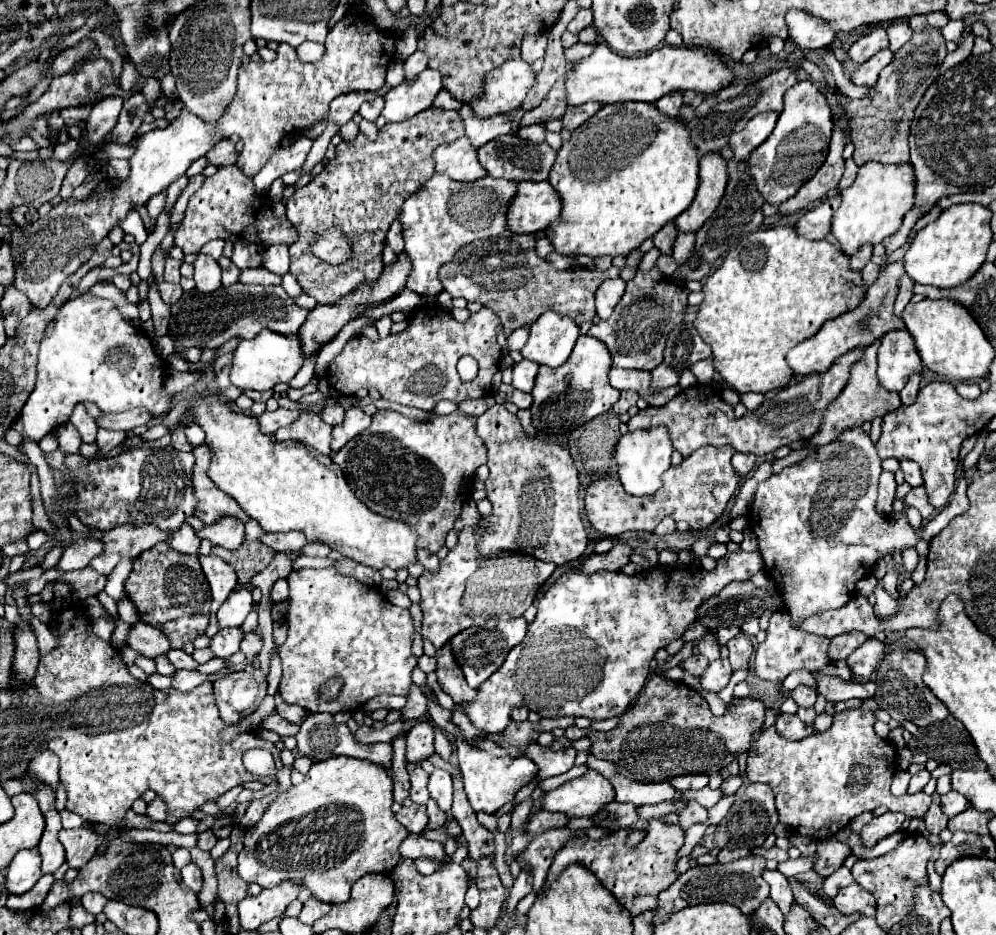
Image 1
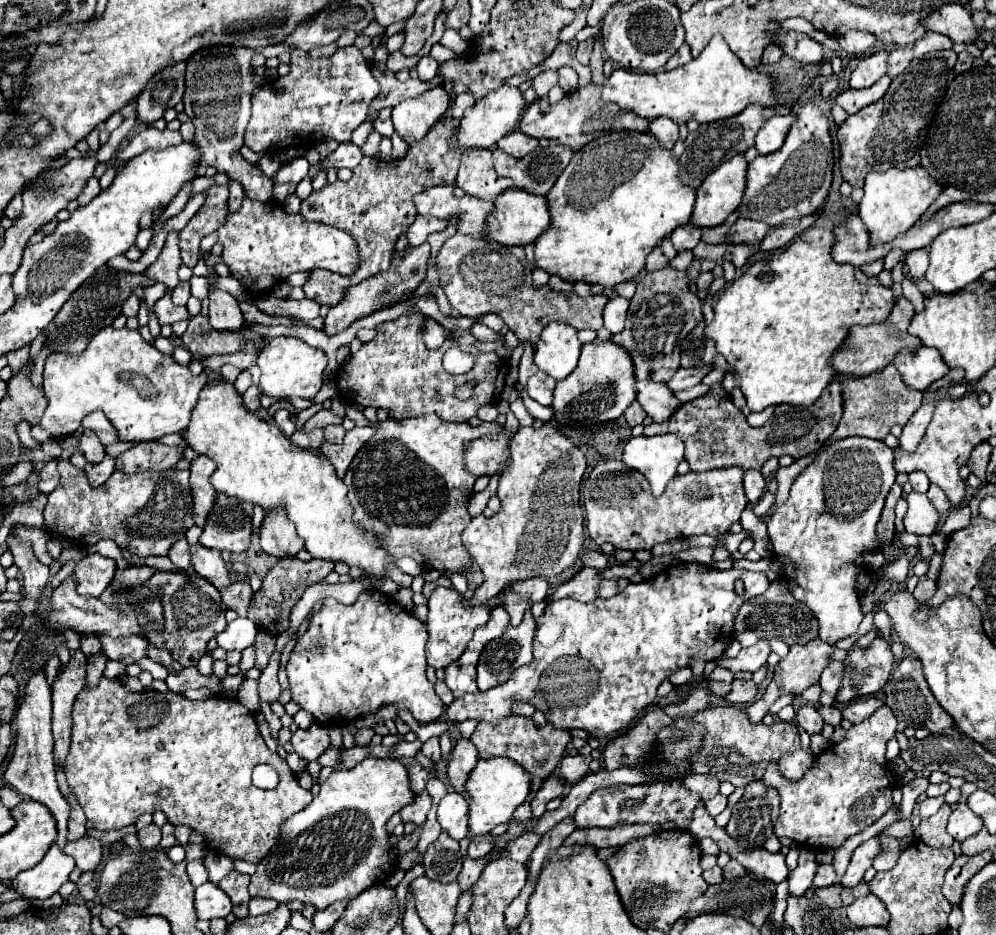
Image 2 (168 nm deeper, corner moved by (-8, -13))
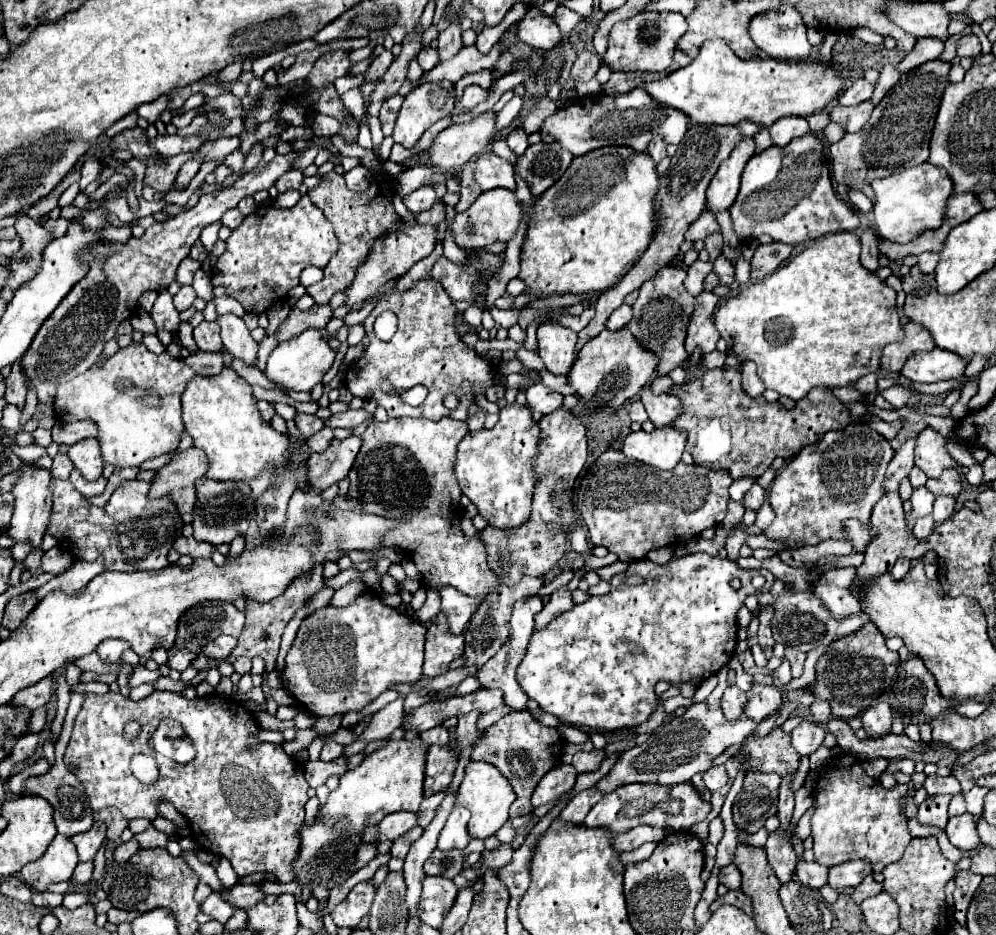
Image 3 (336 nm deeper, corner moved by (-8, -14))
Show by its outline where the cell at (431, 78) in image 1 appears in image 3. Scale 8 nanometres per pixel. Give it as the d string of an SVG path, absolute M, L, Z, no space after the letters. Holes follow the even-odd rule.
M448 80L424 82L416 86L404 100L392 132L396 144L412 148L418 138L438 120L454 110L454 84Z

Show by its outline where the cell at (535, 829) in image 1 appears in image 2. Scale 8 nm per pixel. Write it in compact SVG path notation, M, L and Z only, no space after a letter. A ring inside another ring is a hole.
M524 833L524 835L520 835L518 839L514 839L514 841L508 845L510 857L512 857L514 861L526 865L526 863L528 863L528 857L532 855L532 851L534 851L536 845L540 843L540 839L542 839L542 835L538 835L538 833Z

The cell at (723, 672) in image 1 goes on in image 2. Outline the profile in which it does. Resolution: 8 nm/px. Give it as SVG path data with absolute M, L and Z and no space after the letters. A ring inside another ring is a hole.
M734 679L730 683L730 693L724 695L724 701L728 705L744 705L750 703L758 693L758 687L754 681L744 681L744 679Z

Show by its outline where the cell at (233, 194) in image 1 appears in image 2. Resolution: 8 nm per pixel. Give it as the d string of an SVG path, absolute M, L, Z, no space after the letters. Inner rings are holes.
M244 197L240 209L228 211L224 225L218 229L218 241L224 247L222 259L252 297L262 297L294 271L328 269L352 277L360 267L356 241L334 227L308 223L300 215L286 215L278 203L262 203Z

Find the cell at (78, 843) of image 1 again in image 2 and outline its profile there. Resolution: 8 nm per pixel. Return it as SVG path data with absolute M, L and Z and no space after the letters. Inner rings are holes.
M82 837L64 847L64 853L74 857L76 867L82 871L96 871L102 859L102 845L94 837Z

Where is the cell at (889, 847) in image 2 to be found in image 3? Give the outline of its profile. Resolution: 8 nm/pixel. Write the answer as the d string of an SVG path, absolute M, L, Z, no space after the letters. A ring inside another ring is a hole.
M840 756L830 766L826 766L816 784L816 812L812 816L812 838L814 838L814 860L824 866L836 866L848 860L868 860L874 872L882 872L884 866L902 858L912 836L908 832L908 820L902 816L902 798L906 796L906 786L882 788L878 780L870 778L854 756Z

